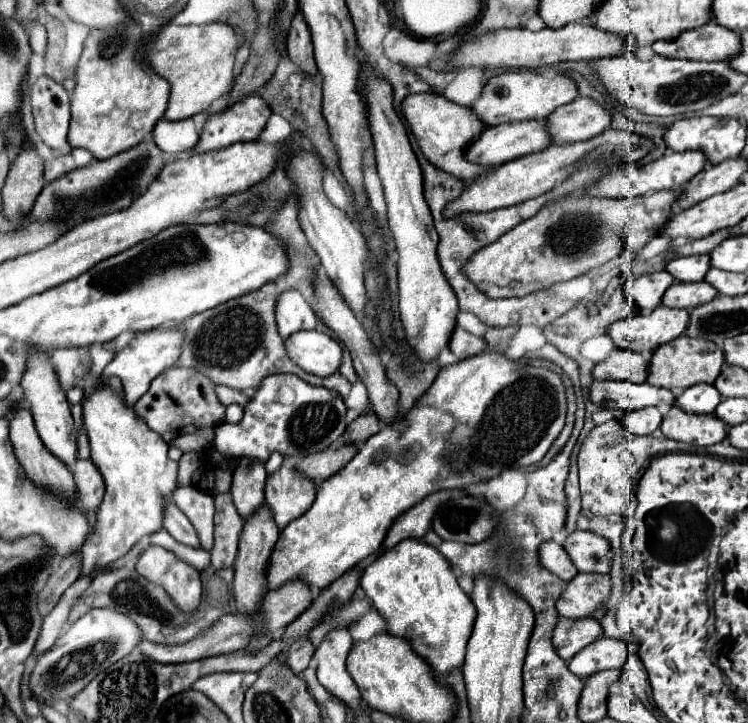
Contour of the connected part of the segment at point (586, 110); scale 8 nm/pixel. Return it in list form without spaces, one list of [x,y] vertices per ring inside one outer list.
[[[575,97],[547,117],[545,129],[553,143],[575,143],[603,133],[609,123],[611,117],[601,105],[587,97]]]

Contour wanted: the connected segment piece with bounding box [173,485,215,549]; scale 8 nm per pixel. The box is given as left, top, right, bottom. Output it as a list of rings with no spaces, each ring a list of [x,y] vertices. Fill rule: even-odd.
[[[195,485],[177,487],[173,491],[173,501],[187,515],[187,519],[195,525],[201,547],[211,549],[213,547],[213,517],[215,517],[213,501],[215,499],[211,499],[209,491],[195,487]]]

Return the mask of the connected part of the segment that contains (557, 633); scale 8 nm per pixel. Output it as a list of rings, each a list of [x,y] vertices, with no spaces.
[[[595,617],[583,619],[559,619],[553,629],[553,645],[561,659],[569,661],[575,653],[601,637],[603,629]]]

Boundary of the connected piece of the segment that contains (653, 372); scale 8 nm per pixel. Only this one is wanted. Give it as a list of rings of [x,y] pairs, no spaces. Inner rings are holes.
[[[681,335],[669,343],[659,345],[653,351],[653,355],[649,359],[645,381],[649,385],[655,385],[655,387],[671,389],[675,395],[679,395],[683,389],[687,389],[691,385],[713,383],[715,377],[721,373],[721,365],[723,365],[723,351],[715,343]]]

